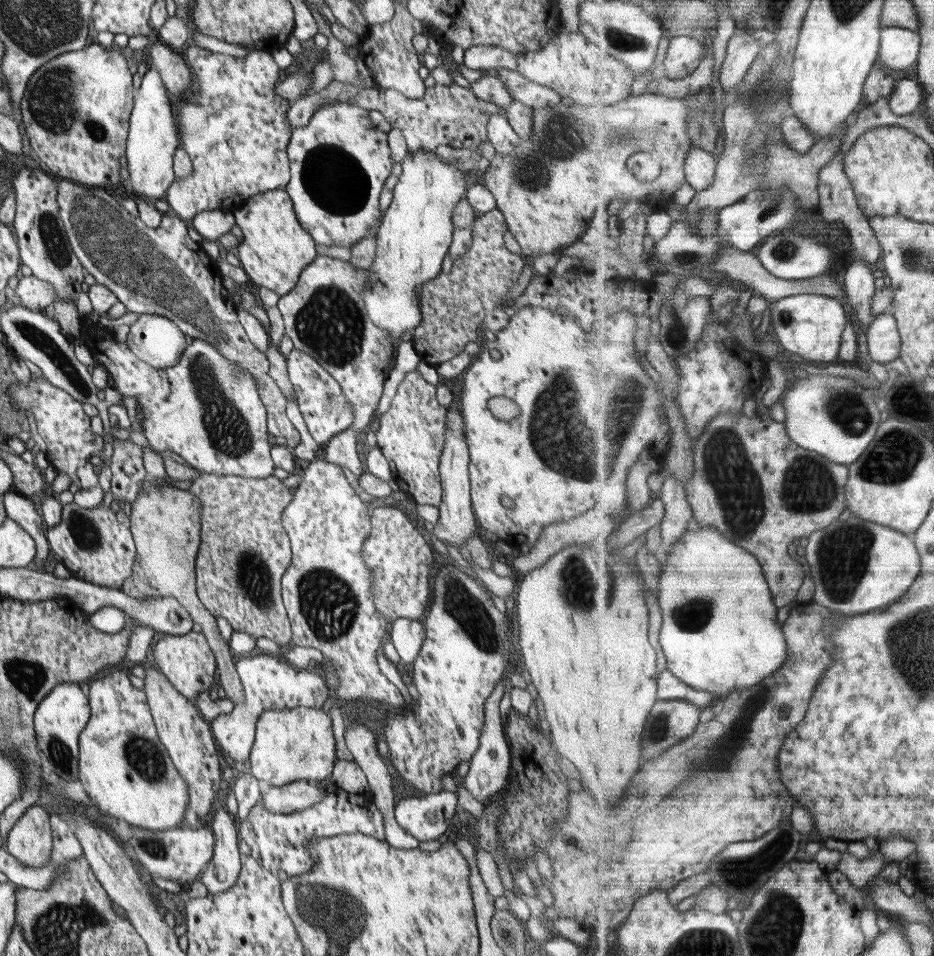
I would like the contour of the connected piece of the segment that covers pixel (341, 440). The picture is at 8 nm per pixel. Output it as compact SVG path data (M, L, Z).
M350 428L339 432L324 444L324 460L336 464L340 468L347 468L357 477L364 473L360 456L358 456L358 432Z

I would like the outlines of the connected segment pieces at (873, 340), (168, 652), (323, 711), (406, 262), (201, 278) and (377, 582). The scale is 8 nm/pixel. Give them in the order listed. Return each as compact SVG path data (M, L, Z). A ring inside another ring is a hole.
M894 311L881 313L868 330L869 351L881 364L894 362L902 356L902 334Z
M194 631L178 636L161 634L153 642L150 652L150 664L158 667L180 694L197 702L201 692L209 692L217 684L217 662L213 650L202 633Z
M327 706L264 711L257 720L249 770L261 785L280 787L294 781L317 782L332 774L335 765L335 741Z
M424 149L411 151L411 155L401 161L401 166L402 174L393 188L393 199L377 228L375 259L372 266L367 269L369 282L361 296L367 317L372 320L376 328L388 332L388 338L394 344L395 357L398 345L402 341L401 336L407 331L416 329L422 321L421 303L416 295L416 289L442 273L442 260L449 251L455 230L453 210L468 192L465 171L460 170L454 163L443 161L434 151Z
M62 179L57 184L59 218L64 223L69 243L86 272L98 283L107 286L130 312L156 314L177 324L190 340L206 341L220 348L220 356L234 362L238 368L250 371L258 388L258 396L267 410L270 434L286 438L286 447L296 448L301 441L299 430L286 412L287 398L270 376L270 362L248 339L238 321L236 304L227 290L216 262L193 241L187 221L168 212L160 226L150 228L145 222L130 215L114 194L97 188Z
M373 504L370 510L371 533L363 542L361 555L371 570L371 595L374 608L390 623L396 619L410 619L423 621L427 614L433 592L430 591L430 574L434 572L434 556L432 544L428 537L418 532L416 526L408 519L407 512L399 505Z

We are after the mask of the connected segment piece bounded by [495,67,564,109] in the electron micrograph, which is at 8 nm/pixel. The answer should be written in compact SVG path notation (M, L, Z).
M506 67L497 69L495 74L501 78L512 99L529 106L531 109L556 105L564 101L555 90L536 84L518 72L508 71Z

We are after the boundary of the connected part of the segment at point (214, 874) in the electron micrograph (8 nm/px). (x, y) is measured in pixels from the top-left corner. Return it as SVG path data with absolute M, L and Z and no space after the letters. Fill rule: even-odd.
M217 810L212 822L214 854L200 878L209 893L230 890L240 877L241 853L236 822L224 810Z

